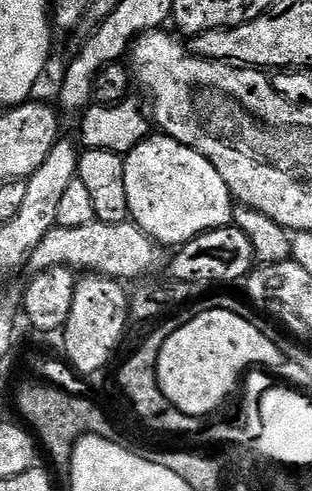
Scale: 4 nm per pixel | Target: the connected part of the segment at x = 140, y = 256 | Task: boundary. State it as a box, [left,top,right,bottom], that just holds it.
[27,222,166,279]

